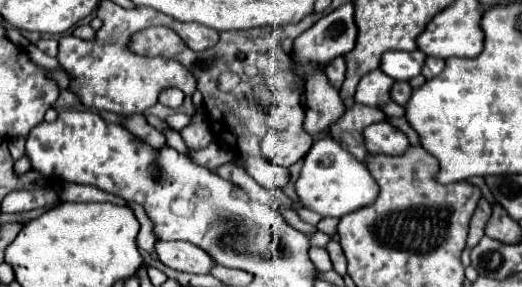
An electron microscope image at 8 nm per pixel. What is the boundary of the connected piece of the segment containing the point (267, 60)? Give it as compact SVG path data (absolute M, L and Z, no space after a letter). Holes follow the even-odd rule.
M149 27L137 31L127 43L127 49L141 57L163 57L185 65L197 79L197 91L203 93L203 109L215 141L227 147L229 151L241 155L261 155L273 165L291 167L293 163L301 161L311 149L313 139L303 131L305 111L299 103L303 87L297 87L297 79L291 73L289 55L281 49L271 27L225 31L221 33L219 43L205 51L189 49L177 37L177 33L173 33L167 27L153 27L153 29ZM237 63L239 63L239 73L247 73L247 79L241 81L231 91L223 91L219 87L219 75L223 69L233 69ZM261 81L269 83L275 89L275 105L267 113L259 113L251 101L243 101L245 93L255 83Z

